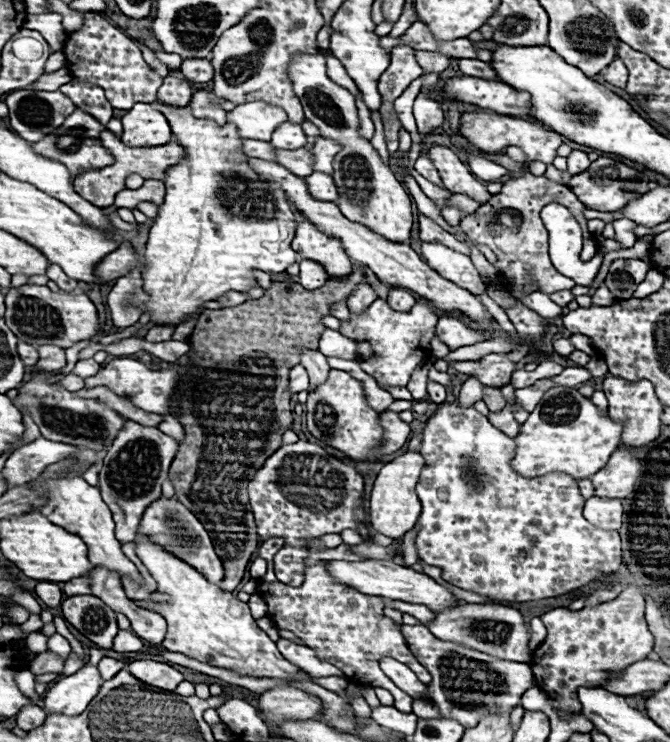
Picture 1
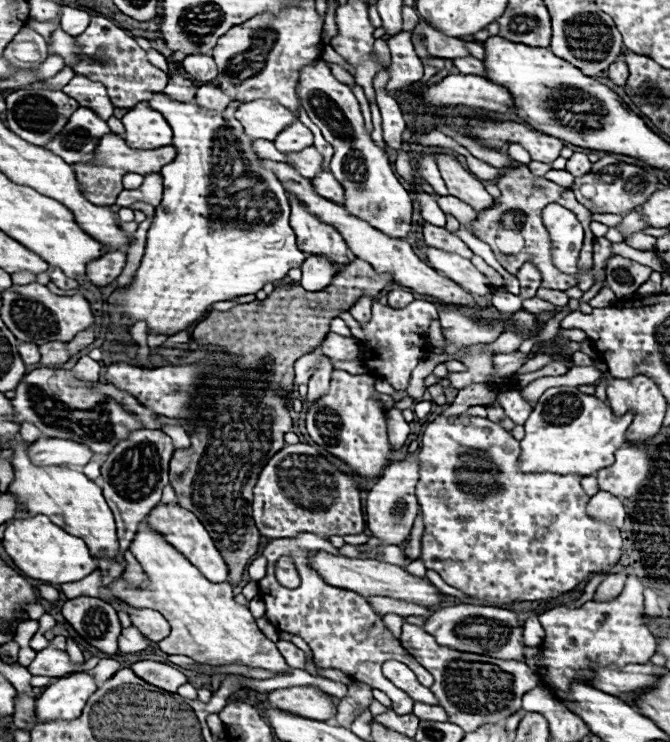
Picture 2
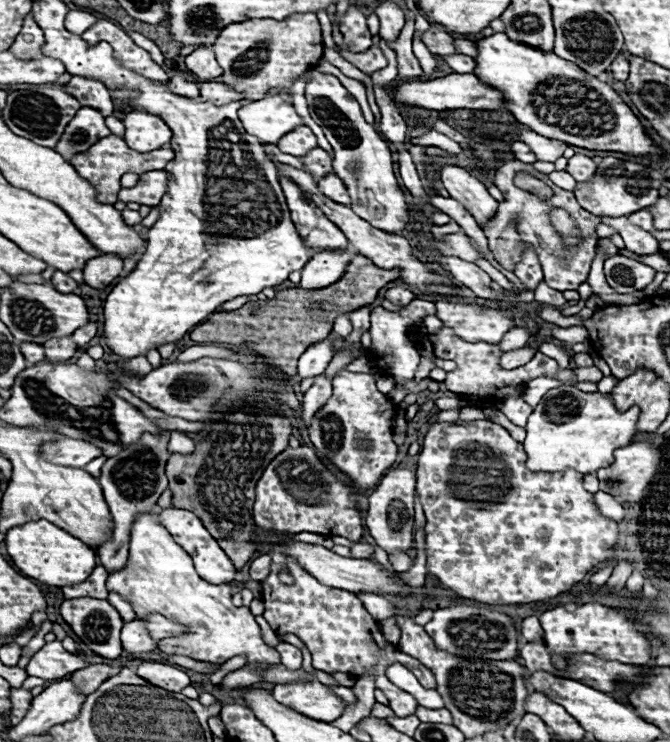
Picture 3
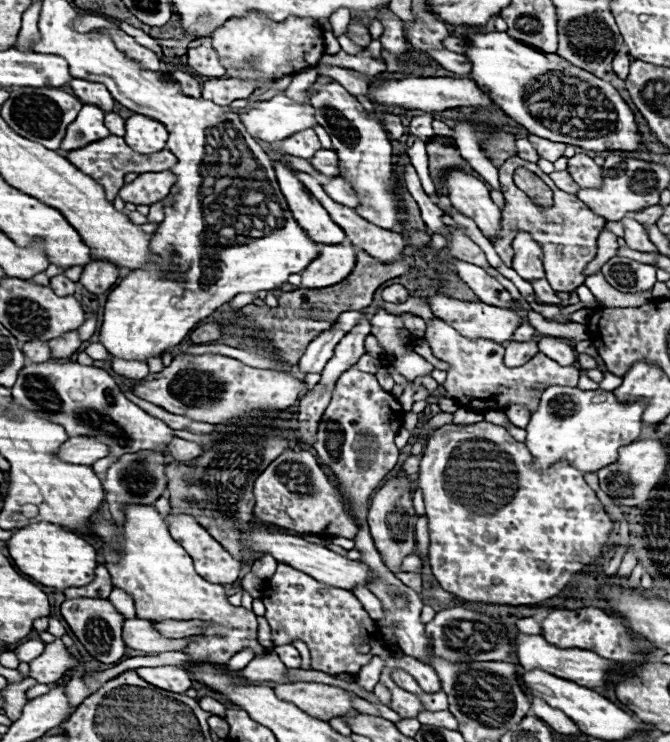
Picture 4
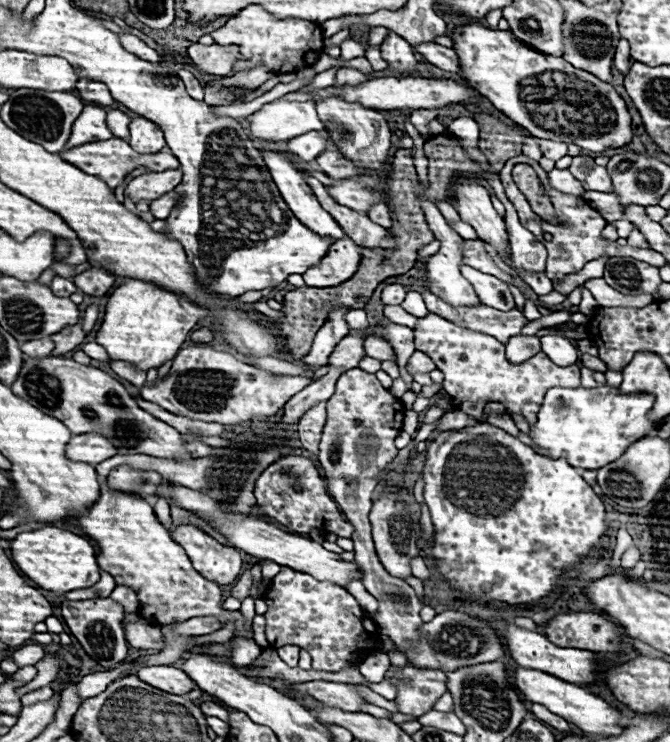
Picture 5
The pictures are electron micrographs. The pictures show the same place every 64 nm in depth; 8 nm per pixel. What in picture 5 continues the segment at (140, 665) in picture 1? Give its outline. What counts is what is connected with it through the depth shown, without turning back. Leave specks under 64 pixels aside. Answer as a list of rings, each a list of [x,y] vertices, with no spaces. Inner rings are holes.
[[[146,666],[136,672],[136,676],[150,686],[156,686],[170,694],[188,694],[196,688],[196,684],[184,674],[184,670],[176,666]]]

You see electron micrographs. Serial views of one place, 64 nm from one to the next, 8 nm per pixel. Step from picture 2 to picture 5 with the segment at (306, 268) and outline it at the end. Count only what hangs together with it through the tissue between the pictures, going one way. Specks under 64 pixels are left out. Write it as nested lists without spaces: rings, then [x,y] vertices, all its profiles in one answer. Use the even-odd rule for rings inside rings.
[[[350,238],[336,240],[328,248],[328,254],[316,266],[312,266],[312,270],[306,270],[302,274],[304,284],[312,288],[328,288],[346,282],[358,270],[360,264],[358,250],[360,248]]]

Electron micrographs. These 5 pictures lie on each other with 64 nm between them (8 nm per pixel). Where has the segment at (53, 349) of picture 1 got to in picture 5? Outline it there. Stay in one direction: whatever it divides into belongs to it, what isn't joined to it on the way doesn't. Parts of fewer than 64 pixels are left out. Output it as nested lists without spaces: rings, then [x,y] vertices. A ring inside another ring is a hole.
[[[80,324],[64,328],[60,334],[52,336],[52,340],[54,340],[54,352],[52,354],[68,354],[68,352],[76,350],[84,342],[84,338],[86,338],[86,334],[84,334]]]

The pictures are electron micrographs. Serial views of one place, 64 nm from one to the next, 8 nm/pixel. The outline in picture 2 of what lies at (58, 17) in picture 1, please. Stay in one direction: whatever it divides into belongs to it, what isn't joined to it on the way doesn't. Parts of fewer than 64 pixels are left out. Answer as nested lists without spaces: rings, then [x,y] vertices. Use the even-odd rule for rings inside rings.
[[[30,18],[30,20],[28,20],[28,26],[34,28],[38,34],[42,34],[42,36],[50,42],[50,40],[52,40],[52,30],[54,30],[58,24],[56,24],[56,22],[36,22],[34,18]]]

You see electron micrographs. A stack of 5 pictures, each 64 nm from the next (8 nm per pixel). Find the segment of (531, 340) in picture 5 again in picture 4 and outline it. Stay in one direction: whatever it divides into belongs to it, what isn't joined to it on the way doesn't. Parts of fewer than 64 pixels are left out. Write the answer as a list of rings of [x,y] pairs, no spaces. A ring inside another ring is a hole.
[[[530,340],[530,342],[510,342],[510,346],[506,346],[506,356],[504,356],[504,364],[506,366],[522,366],[524,362],[528,362],[534,354],[538,352],[538,342]]]

